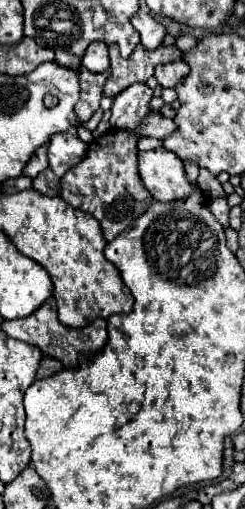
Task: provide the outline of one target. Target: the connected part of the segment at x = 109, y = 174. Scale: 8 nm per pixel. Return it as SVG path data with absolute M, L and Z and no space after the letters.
M152 111L150 115L146 115L137 131L130 129L106 131L102 137L94 139L88 145L86 157L80 163L76 163L76 167L68 169L68 173L62 177L62 199L74 209L90 213L100 223L104 239L112 241L120 231L128 229L130 223L134 223L134 219L140 217L144 209L148 209L148 201L152 201L152 195L148 195L136 171L138 139L150 136L163 140L173 133L174 127L176 125L172 123L172 119L166 119L158 111Z

